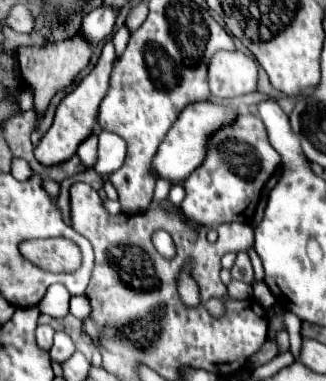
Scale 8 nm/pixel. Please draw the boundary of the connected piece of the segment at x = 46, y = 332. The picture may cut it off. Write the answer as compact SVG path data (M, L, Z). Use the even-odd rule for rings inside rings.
M39 325L37 327L37 345L41 347L41 349L47 349L49 351L49 347L53 345L53 327L49 327L49 325Z

